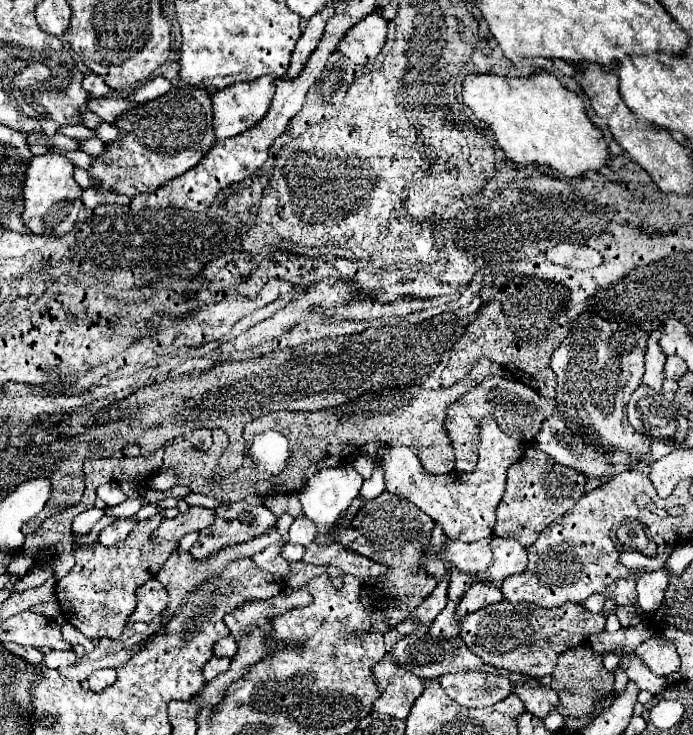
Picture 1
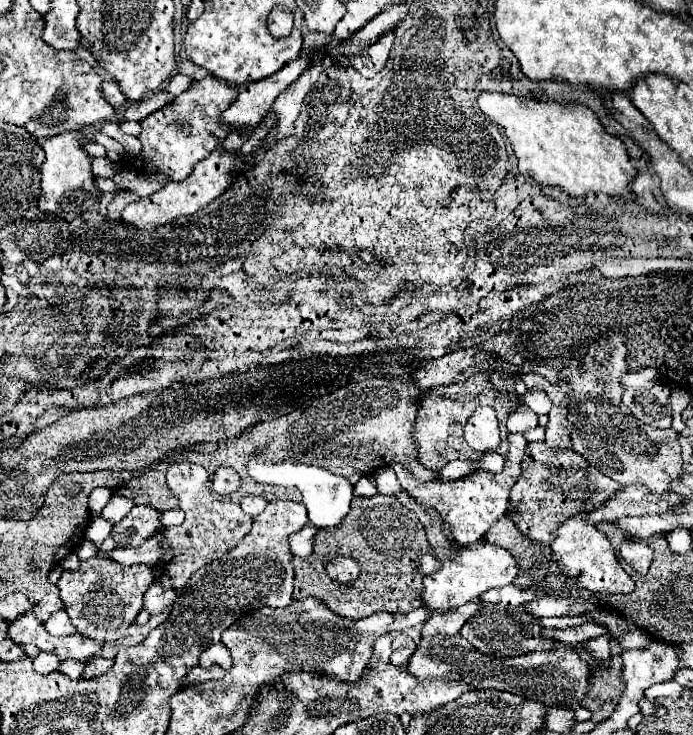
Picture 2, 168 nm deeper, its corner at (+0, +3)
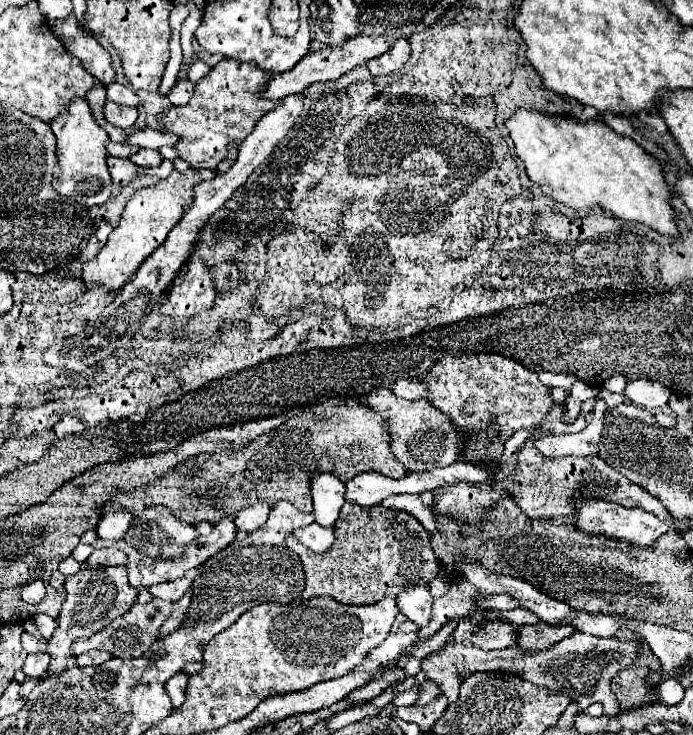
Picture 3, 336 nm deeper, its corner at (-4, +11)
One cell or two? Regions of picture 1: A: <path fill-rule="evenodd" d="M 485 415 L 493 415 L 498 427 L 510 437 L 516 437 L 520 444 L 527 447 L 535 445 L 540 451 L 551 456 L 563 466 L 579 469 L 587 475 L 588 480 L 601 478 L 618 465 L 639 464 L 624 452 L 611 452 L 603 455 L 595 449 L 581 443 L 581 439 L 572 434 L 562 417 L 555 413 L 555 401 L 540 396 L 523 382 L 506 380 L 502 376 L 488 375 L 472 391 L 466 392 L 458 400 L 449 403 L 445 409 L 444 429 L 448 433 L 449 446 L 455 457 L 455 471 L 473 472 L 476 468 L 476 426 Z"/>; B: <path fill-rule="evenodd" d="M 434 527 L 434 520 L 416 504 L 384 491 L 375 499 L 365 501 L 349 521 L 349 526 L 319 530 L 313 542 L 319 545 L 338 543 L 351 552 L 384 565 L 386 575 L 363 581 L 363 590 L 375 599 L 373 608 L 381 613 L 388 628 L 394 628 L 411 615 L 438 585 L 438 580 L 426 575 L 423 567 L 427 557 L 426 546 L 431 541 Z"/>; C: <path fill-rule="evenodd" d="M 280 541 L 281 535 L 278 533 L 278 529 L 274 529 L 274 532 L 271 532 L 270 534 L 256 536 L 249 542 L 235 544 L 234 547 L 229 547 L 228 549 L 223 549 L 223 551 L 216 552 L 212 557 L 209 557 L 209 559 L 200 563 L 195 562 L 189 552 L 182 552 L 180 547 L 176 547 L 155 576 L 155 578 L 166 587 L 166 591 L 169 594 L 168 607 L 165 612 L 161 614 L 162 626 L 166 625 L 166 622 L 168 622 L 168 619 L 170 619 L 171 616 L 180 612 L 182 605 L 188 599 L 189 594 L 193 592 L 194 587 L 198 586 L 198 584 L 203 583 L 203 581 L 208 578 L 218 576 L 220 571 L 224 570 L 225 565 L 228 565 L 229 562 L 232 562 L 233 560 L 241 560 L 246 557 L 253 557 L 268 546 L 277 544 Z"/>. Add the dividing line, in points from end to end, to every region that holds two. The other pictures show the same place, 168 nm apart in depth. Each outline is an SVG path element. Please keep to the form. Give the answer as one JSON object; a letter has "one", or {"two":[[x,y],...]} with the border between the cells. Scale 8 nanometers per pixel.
{"A":{"two":[[554,413],[548,415],[541,422],[532,443]]},"B":"one","C":"one"}

